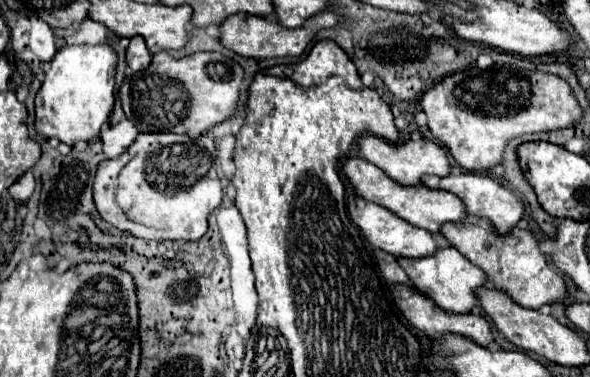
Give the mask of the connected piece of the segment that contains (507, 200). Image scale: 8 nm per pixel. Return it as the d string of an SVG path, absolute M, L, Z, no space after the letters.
M466 172L466 174L460 174L460 176L450 174L450 176L444 176L444 178L424 176L422 184L432 188L432 190L444 190L444 192L450 192L450 194L458 196L464 202L468 214L474 214L474 216L480 216L480 218L488 218L500 234L506 234L510 228L514 228L516 222L524 214L524 204L520 202L520 198L512 190L502 186L500 182L492 180L490 176L472 174L472 172Z

